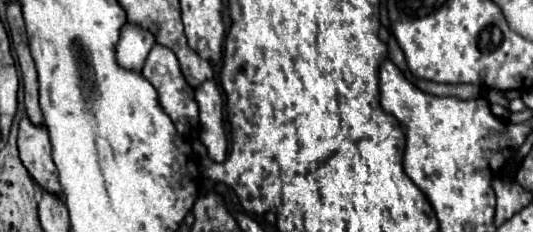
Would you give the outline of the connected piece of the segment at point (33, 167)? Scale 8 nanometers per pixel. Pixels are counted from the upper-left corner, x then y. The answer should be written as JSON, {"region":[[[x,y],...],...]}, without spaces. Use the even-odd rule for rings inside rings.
{"region":[[[25,114],[19,124],[19,156],[31,178],[49,192],[61,196],[57,168],[51,158],[51,142],[45,126],[37,126]]]}

